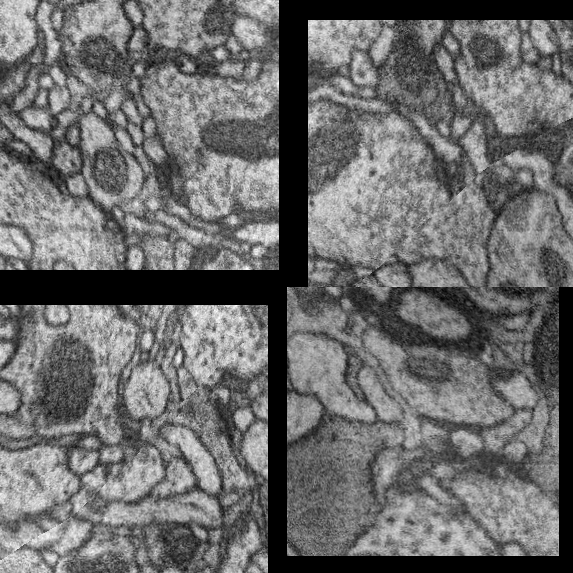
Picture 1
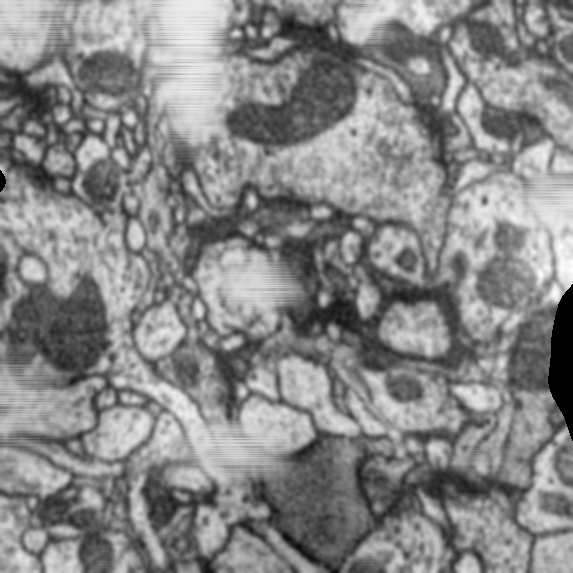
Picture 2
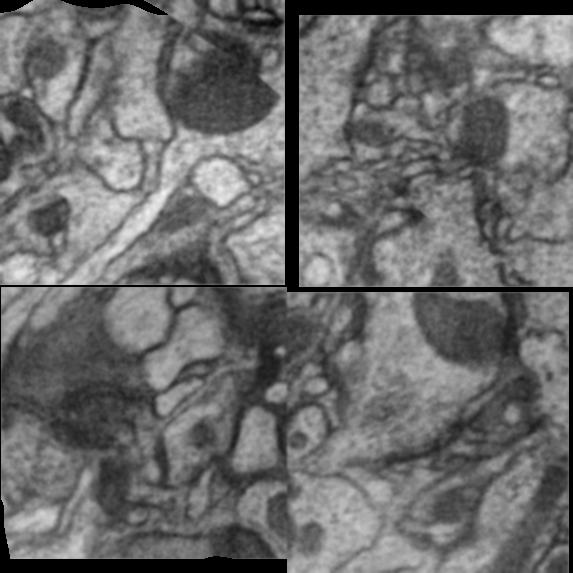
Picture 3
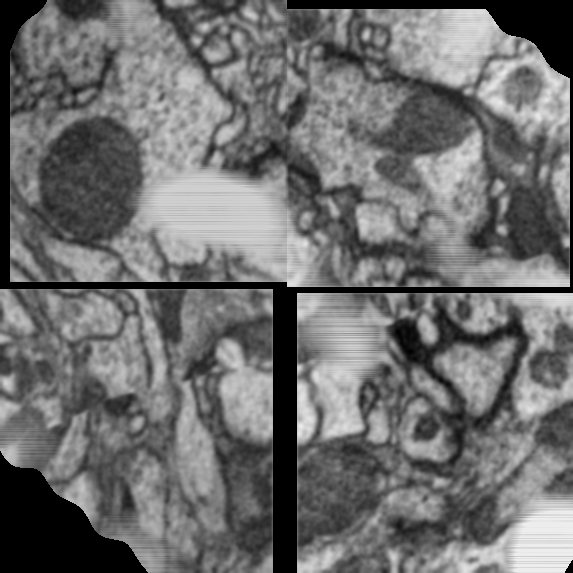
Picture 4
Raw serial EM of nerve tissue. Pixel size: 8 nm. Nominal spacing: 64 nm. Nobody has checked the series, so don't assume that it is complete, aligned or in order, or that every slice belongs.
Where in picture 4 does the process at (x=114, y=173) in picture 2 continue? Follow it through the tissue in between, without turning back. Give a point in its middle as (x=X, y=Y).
(x=235, y=79)

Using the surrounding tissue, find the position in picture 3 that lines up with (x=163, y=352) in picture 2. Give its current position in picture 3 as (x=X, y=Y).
(x=197, y=188)

